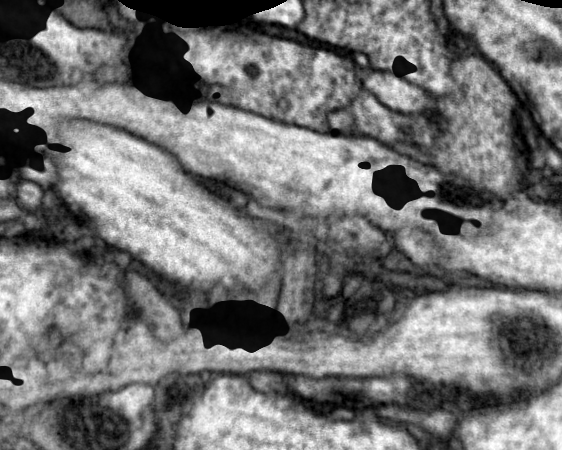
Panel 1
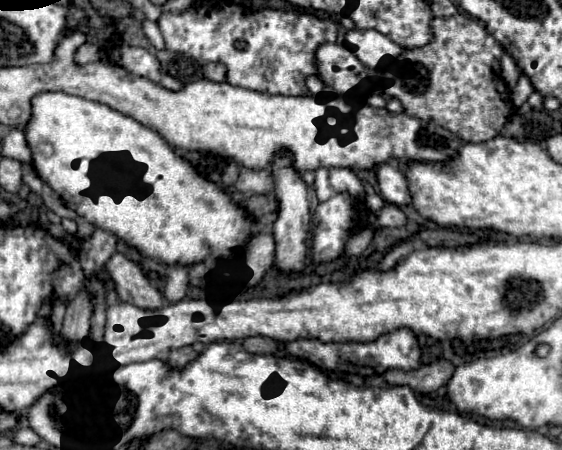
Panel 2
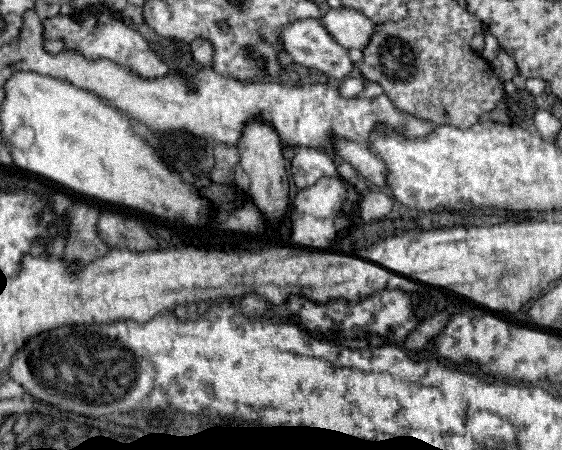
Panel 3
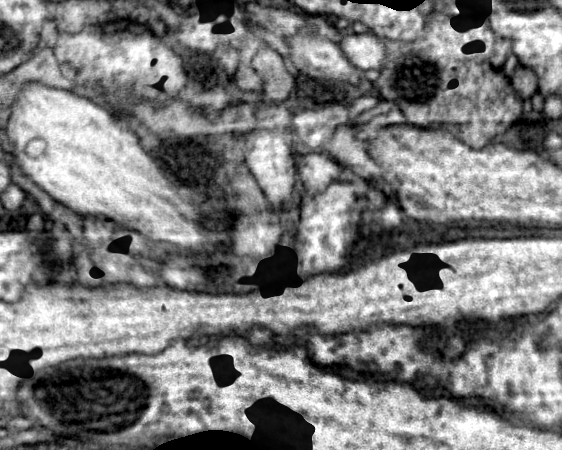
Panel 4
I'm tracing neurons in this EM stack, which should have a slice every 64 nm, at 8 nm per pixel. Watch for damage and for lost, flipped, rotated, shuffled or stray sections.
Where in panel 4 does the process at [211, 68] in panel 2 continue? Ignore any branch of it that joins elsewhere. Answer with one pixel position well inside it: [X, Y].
[230, 60]

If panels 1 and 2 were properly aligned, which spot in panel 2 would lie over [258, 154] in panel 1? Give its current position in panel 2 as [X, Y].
[247, 125]

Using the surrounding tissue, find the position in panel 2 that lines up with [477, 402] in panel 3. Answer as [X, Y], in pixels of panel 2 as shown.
[479, 443]

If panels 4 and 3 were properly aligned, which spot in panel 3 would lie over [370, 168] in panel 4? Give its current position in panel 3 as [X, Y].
[359, 159]

